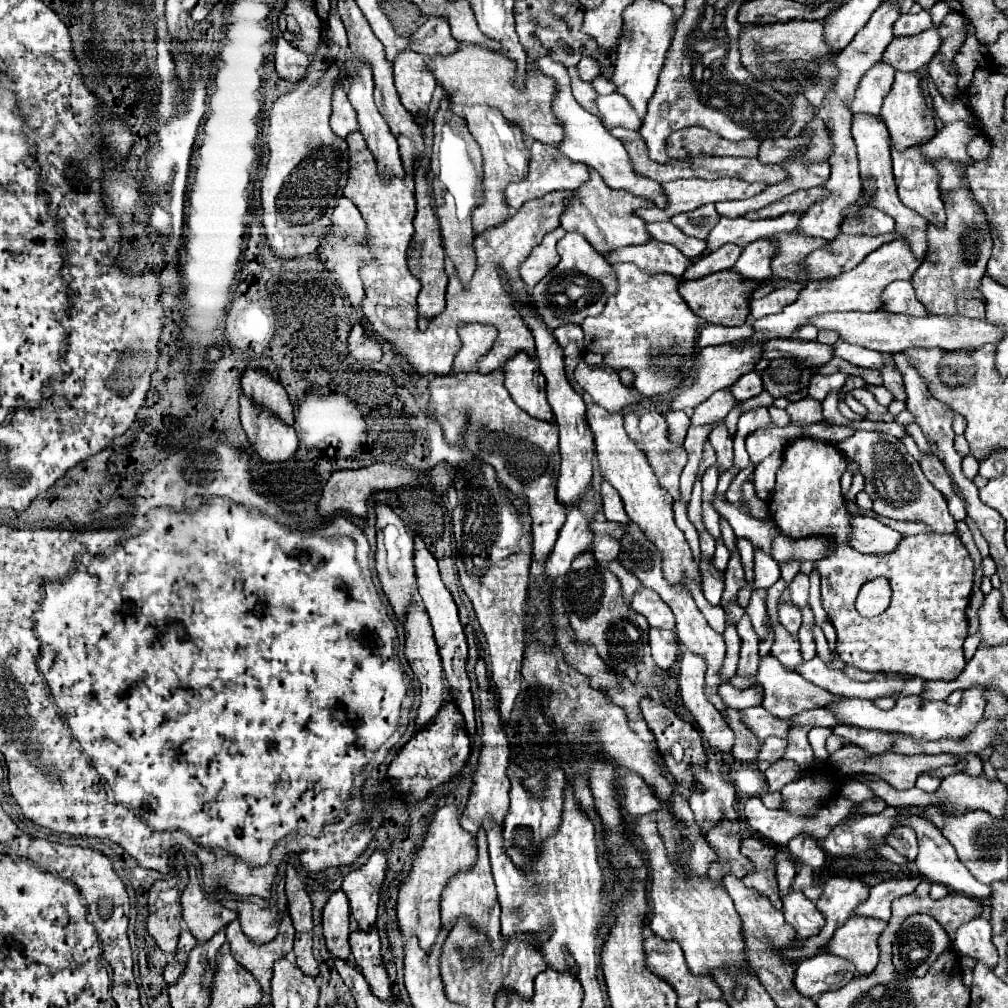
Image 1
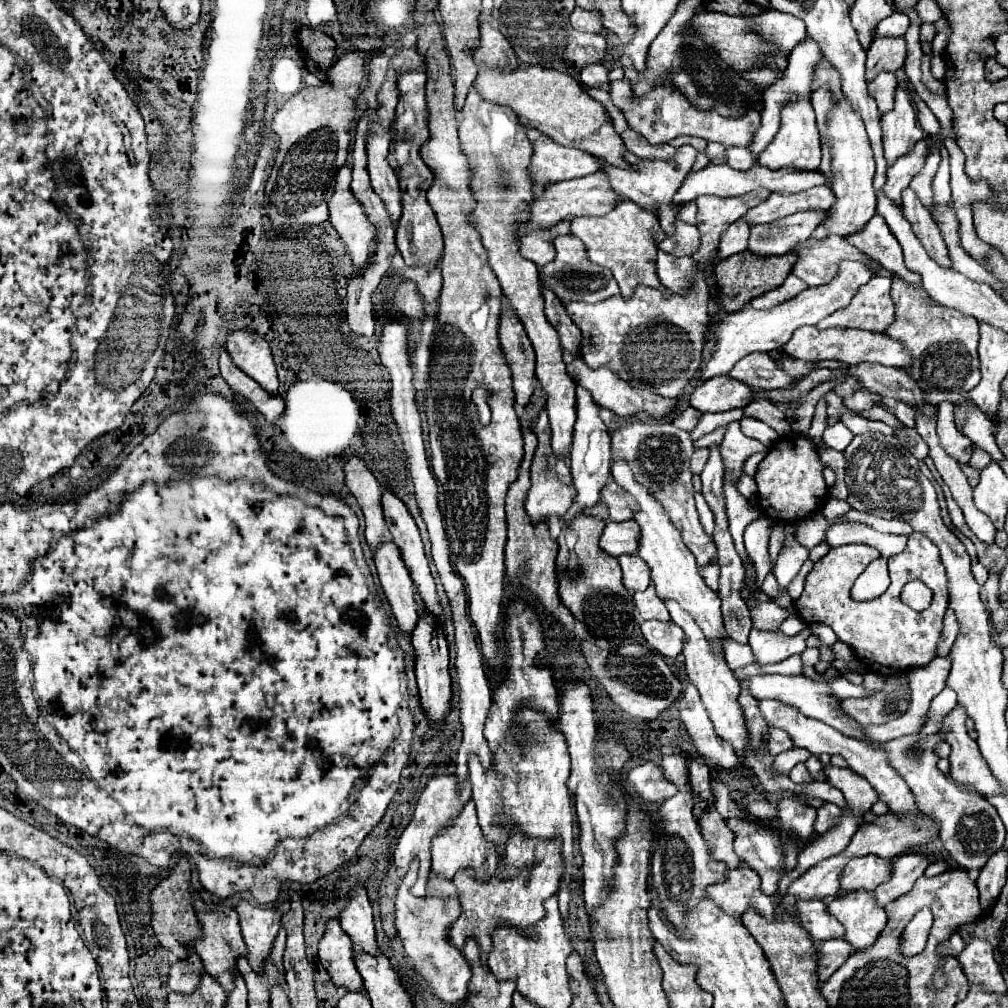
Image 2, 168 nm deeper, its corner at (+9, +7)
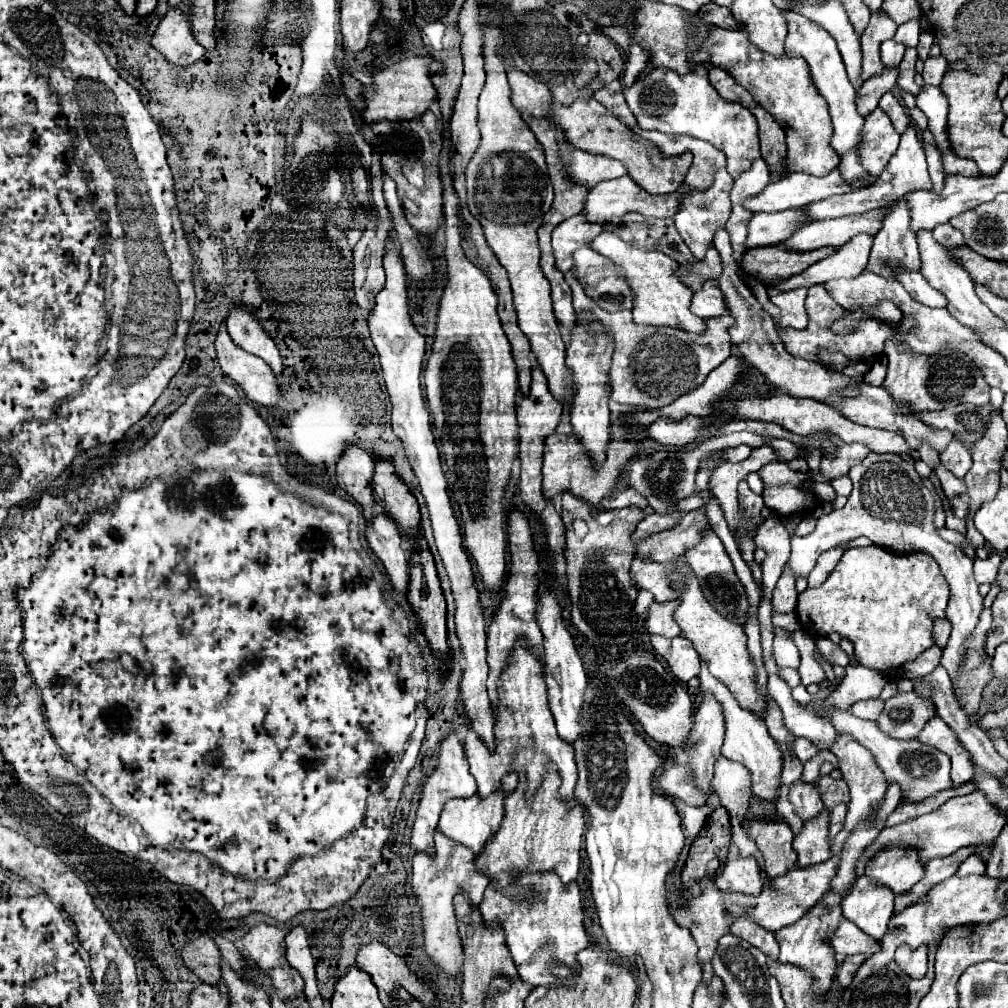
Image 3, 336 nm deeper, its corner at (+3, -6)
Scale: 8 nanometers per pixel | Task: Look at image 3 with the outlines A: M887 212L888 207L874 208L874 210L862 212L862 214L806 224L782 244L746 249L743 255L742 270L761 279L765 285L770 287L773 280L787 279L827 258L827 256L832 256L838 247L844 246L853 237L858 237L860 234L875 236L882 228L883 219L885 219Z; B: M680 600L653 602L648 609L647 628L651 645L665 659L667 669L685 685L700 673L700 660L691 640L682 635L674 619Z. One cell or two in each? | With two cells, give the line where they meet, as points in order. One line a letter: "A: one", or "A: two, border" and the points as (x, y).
A: two, border (783, 243), (789, 250), (794, 251), (809, 251), (824, 246), (837, 247)
B: two, border (650, 635), (657, 634), (665, 637), (681, 635)

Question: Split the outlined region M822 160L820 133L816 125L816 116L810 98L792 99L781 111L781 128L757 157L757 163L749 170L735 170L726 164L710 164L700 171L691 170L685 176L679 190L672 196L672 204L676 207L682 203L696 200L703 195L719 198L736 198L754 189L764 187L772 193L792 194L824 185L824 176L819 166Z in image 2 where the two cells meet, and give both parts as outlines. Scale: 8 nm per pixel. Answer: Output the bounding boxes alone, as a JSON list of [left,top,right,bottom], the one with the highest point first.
[[757,98,822,171],[672,163,824,207]]

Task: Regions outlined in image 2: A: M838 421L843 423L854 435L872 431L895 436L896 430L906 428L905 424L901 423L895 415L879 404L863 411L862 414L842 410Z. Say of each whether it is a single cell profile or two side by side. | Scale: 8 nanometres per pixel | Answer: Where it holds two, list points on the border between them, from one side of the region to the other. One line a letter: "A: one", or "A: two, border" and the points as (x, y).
A: two, border (862, 414), (863, 417), (881, 420), (896, 429)

